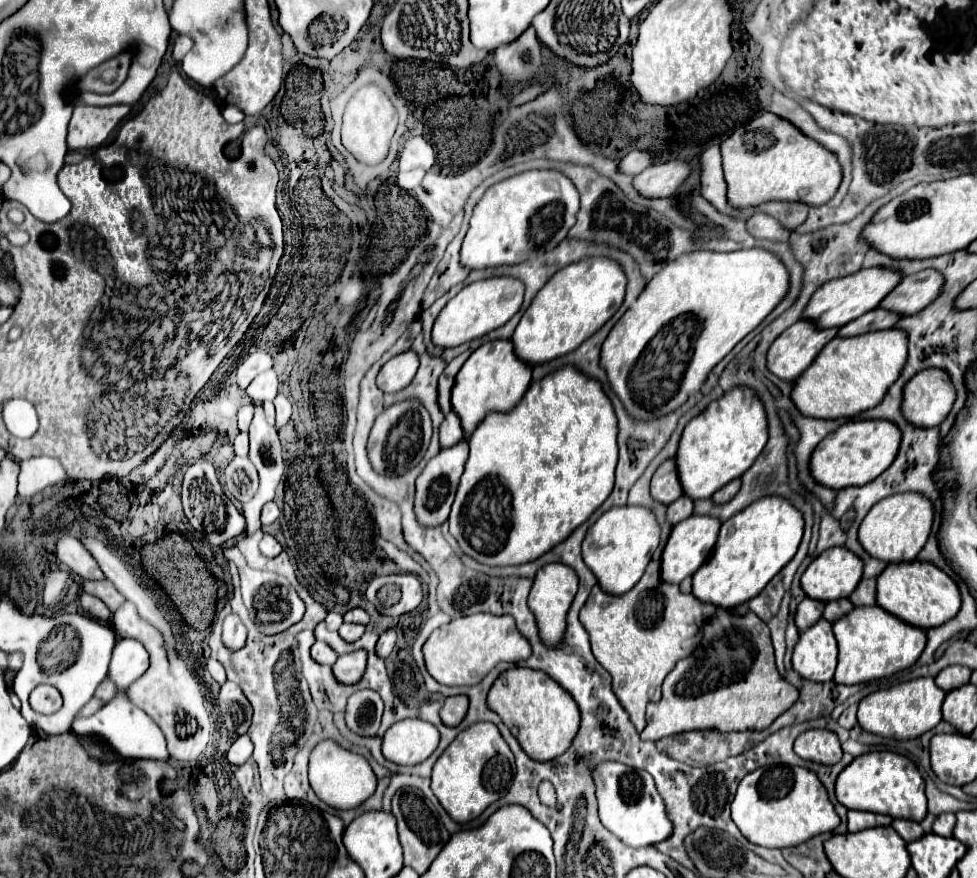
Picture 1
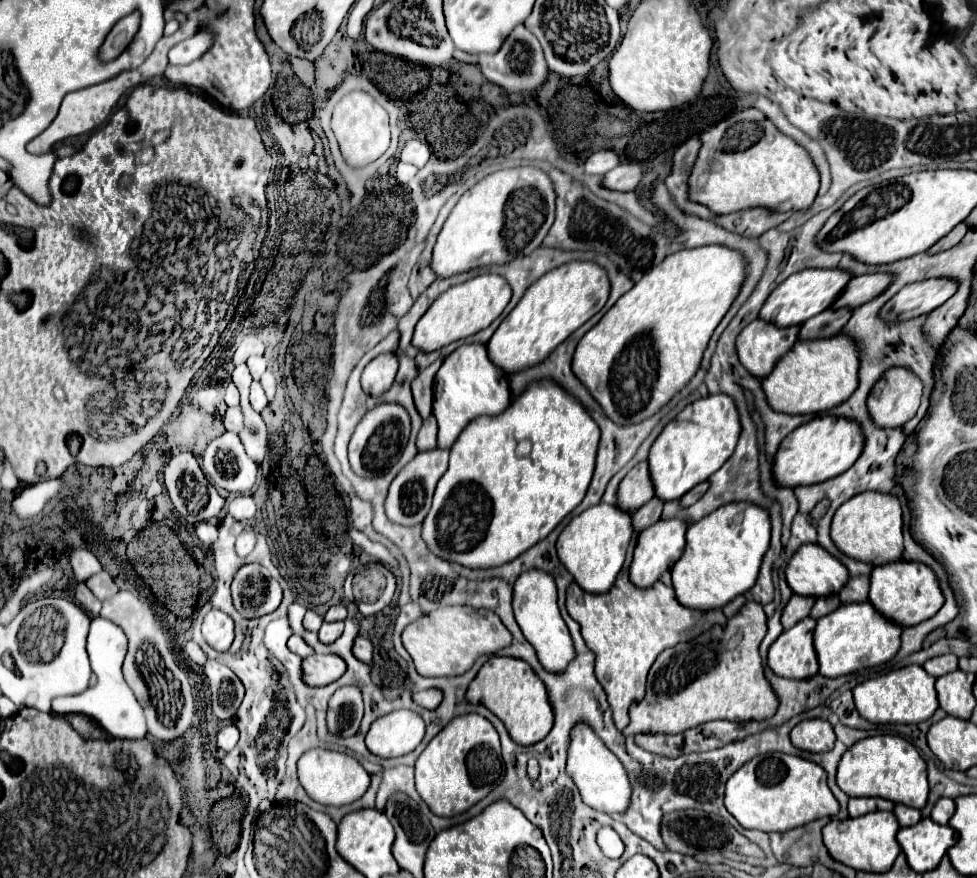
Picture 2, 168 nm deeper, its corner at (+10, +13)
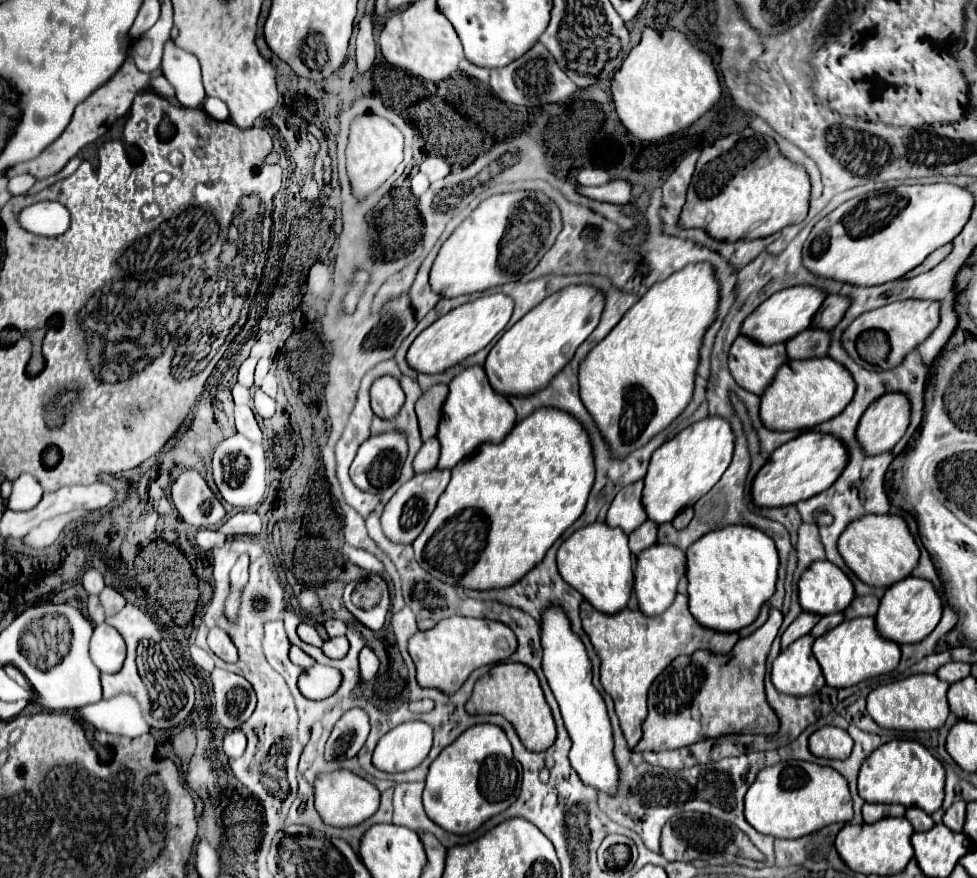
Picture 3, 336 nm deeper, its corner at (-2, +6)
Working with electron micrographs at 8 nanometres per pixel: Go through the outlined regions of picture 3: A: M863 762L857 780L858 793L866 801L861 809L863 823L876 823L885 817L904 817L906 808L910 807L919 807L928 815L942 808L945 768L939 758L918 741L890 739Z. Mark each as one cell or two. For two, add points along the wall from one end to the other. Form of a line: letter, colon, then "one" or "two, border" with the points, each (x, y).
A: two, border (865, 803), (899, 803), (906, 807)

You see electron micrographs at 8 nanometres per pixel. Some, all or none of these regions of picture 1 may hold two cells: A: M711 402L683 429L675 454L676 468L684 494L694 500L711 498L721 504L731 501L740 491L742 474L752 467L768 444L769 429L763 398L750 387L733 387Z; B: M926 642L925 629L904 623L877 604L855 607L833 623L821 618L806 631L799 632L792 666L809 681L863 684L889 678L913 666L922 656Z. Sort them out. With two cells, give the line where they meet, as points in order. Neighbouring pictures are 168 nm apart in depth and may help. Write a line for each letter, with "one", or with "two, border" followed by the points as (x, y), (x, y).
A: two, border (740, 478), (736, 477), (730, 480), (711, 498)
B: two, border (833, 623), (832, 631), (837, 643), (837, 662), (833, 679)

